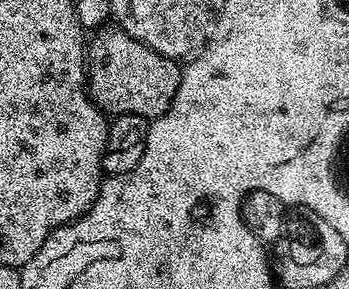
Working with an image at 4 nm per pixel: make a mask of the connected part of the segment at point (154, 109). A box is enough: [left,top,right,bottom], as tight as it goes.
[87,24,182,120]

